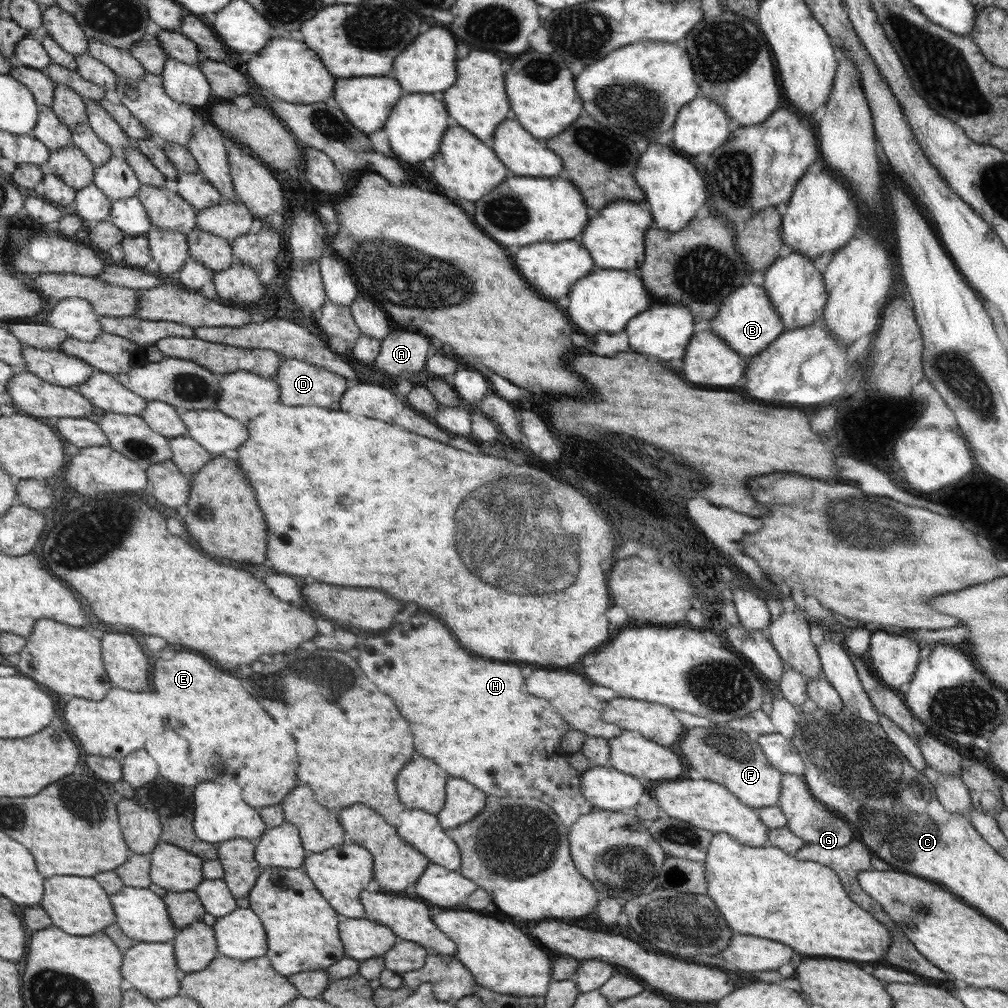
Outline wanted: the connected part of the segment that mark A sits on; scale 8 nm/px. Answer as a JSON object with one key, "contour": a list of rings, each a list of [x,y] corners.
{"contour":[[[401,328],[381,340],[380,346],[376,366],[384,370],[386,376],[396,378],[415,376],[424,370],[426,360],[439,352],[421,334]]]}

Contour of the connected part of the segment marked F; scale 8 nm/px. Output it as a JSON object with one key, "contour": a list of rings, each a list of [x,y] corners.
{"contour":[[[716,724],[706,728],[693,727],[686,730],[676,748],[689,768],[697,770],[704,780],[724,785],[745,805],[759,809],[779,804],[783,772],[771,764],[758,742],[751,740],[747,733]]]}

